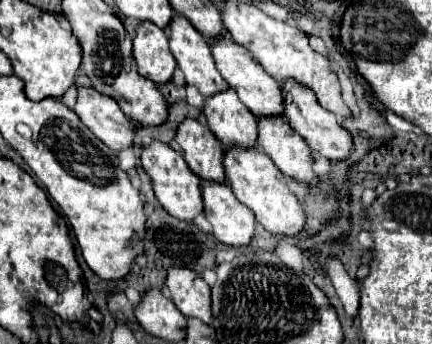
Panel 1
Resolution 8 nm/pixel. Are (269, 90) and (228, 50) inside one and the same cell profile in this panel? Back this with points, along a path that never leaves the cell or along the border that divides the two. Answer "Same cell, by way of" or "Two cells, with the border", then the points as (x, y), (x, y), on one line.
Same cell, by way of (265, 86), (247, 82)

